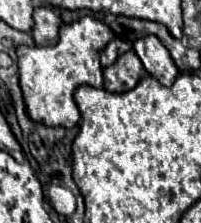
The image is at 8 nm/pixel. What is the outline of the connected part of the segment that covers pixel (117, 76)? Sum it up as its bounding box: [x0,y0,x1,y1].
[103,50,145,92]

